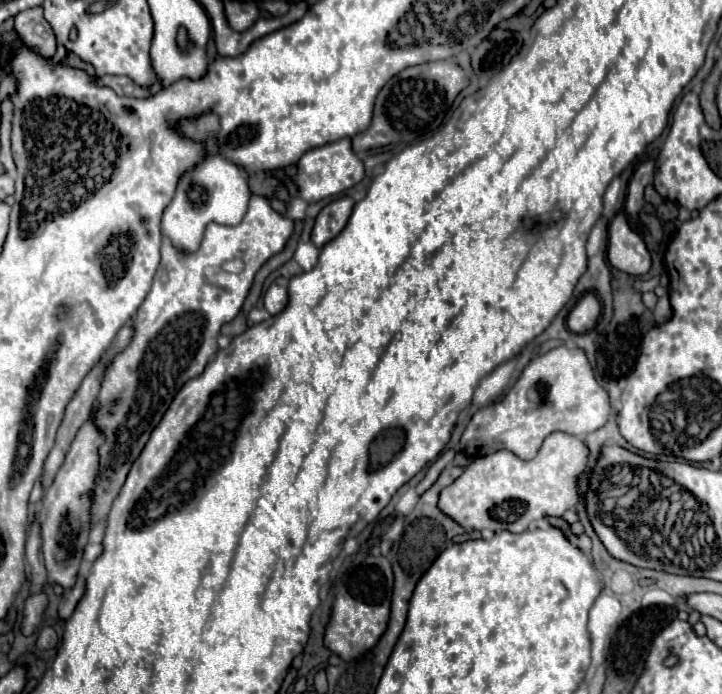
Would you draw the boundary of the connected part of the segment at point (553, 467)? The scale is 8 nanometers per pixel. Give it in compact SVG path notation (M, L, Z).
M554 431L546 437L538 455L530 461L524 461L510 451L496 451L474 459L452 485L442 489L438 507L466 531L506 529L512 533L522 533L532 521L548 515L562 517L568 509L578 505L578 481L586 471L588 459L590 449L580 437Z

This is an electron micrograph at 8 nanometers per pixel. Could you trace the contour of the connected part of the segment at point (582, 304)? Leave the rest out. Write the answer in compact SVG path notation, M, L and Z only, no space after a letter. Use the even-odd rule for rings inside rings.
M588 291L576 305L574 309L570 311L566 323L568 323L568 329L574 331L574 333L586 333L586 331L592 331L596 321L600 319L600 299Z

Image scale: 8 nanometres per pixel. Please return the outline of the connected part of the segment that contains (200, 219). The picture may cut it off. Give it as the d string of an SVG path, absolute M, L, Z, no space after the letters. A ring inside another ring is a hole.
M208 111L208 113L200 113L200 117L184 117L184 121L176 123L176 129L182 137L188 137L204 145L204 159L182 175L172 203L164 209L162 233L168 235L178 249L196 251L202 241L204 229L210 223L238 225L242 221L252 193L248 189L248 183L242 171L232 161L228 161L220 153L220 147L216 145L216 133L218 133L216 113Z

